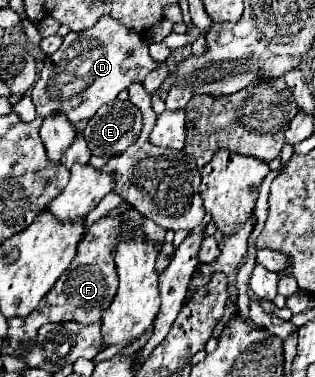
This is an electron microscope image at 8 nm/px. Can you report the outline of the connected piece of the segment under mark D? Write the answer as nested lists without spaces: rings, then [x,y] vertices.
[[[101,17],[101,23],[95,23],[91,29],[63,37],[61,47],[47,57],[31,89],[31,99],[39,117],[63,113],[71,125],[77,125],[91,119],[101,105],[111,103],[131,83],[141,83],[159,65],[151,59],[147,41],[141,35],[121,27],[115,19]]]

